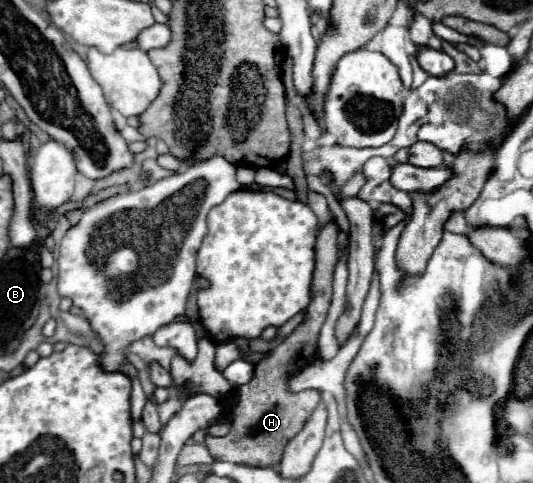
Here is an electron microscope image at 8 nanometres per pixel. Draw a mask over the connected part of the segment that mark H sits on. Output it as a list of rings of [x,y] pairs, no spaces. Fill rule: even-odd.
[[[301,331],[289,335],[279,347],[265,353],[263,359],[255,365],[253,379],[247,385],[241,385],[233,393],[235,405],[231,413],[231,429],[225,437],[213,437],[205,433],[205,445],[213,459],[241,463],[251,467],[275,467],[281,461],[285,445],[301,431],[309,415],[319,403],[317,389],[305,389],[301,393],[291,393],[287,387],[289,371],[285,361],[311,361],[315,357],[313,341],[303,337]]]

